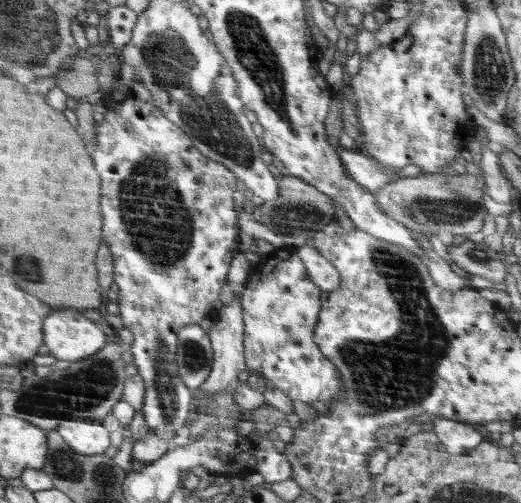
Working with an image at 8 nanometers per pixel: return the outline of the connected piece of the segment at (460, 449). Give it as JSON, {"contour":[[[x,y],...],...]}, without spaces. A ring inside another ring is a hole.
{"contour":[[[435,416],[432,419],[433,429],[444,444],[445,450],[452,455],[464,455],[473,450],[480,442],[482,435],[474,431],[466,422],[444,419],[444,416]]]}

